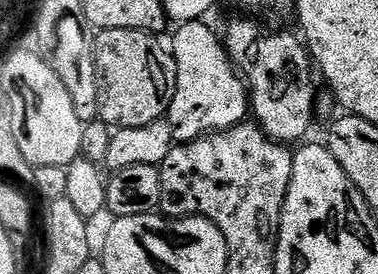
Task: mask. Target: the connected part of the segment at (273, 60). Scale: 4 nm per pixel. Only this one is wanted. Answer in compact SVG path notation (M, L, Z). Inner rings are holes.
M239 16L236 22L228 24L227 38L225 34L227 55L247 84L249 110L259 129L274 142L298 143L303 140L298 138L306 136L315 118L316 75L313 73L311 56L298 33L270 34L250 20L255 21Z

